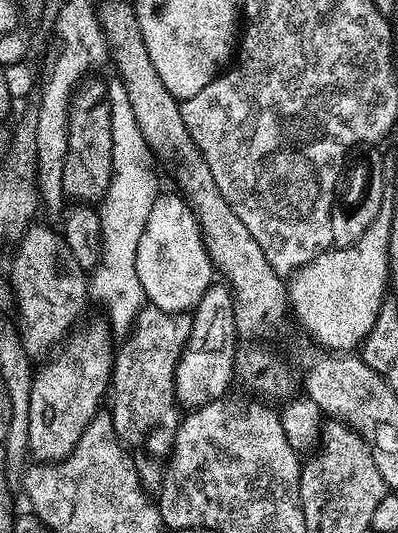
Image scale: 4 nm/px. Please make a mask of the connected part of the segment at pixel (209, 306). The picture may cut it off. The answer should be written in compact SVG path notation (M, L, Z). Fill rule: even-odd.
M210 283L192 310L190 321L192 330L176 366L174 392L183 409L197 410L214 400L223 399L234 380L234 340L238 336L238 327L234 321L234 295L230 292L230 285Z

